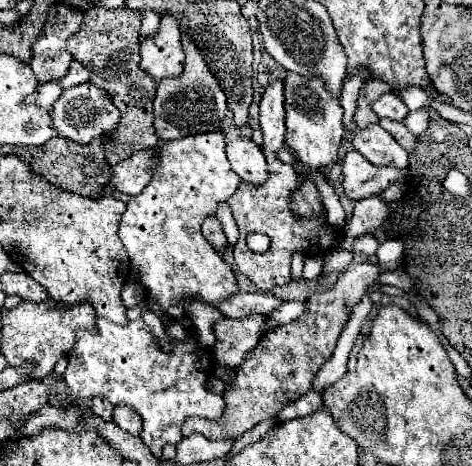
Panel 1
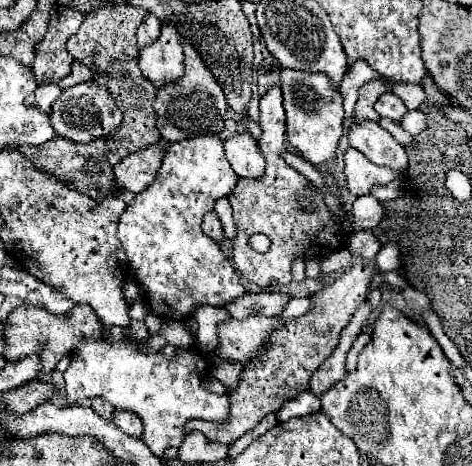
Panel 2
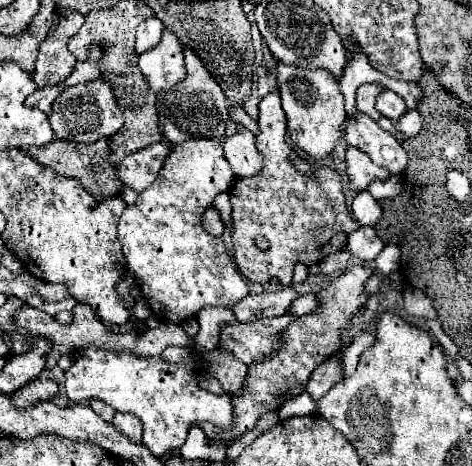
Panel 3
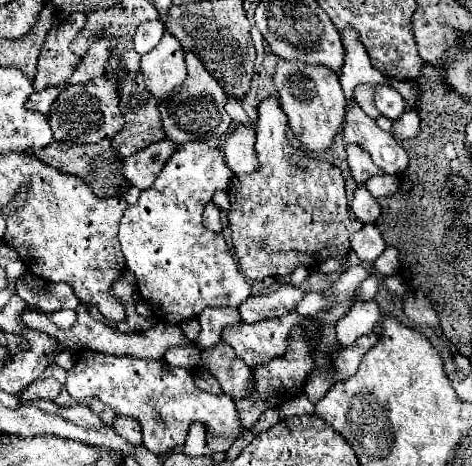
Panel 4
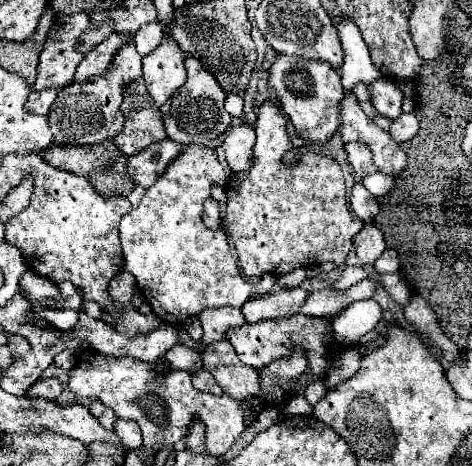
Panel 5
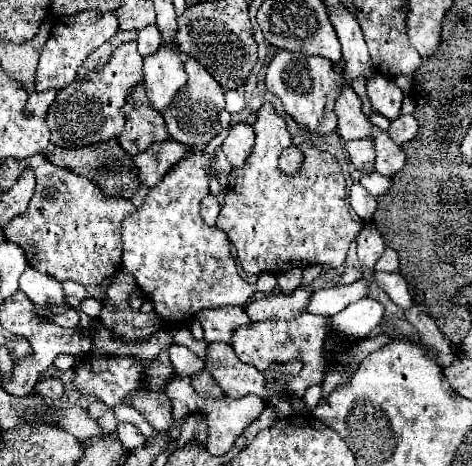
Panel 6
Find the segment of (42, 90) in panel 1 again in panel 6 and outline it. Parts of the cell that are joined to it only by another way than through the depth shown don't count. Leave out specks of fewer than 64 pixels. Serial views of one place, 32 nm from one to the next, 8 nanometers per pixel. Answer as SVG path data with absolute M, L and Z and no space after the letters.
M46 90L46 92L30 92L30 98L26 102L26 110L34 116L46 116L48 106L54 102L56 90Z

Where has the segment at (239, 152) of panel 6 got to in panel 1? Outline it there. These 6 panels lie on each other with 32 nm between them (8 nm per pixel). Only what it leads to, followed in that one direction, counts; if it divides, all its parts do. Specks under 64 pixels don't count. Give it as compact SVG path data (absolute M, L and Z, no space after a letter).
M236 138L226 148L232 170L248 184L260 186L268 178L268 166L262 150L250 138Z

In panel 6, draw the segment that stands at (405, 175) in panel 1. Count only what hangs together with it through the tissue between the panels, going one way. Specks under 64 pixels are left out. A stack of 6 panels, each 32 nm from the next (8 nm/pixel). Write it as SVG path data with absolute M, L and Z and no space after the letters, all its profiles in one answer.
M352 140L346 142L346 150L350 154L350 162L360 174L374 172L374 152L372 152L372 140Z

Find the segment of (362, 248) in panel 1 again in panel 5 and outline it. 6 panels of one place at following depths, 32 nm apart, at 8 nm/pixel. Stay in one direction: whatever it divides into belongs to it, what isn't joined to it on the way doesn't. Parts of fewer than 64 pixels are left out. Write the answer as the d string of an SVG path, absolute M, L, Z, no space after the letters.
M364 224L364 228L354 236L352 244L362 264L374 264L376 258L380 258L380 254L386 250L382 232L374 224Z

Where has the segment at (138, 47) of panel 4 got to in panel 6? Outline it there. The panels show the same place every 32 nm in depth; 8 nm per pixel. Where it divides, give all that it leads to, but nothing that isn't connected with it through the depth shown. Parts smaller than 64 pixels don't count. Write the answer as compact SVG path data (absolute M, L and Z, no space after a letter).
M150 24L146 28L142 28L138 32L138 52L142 56L150 56L152 52L156 52L156 48L162 44L162 34L160 34L160 28L156 24Z

